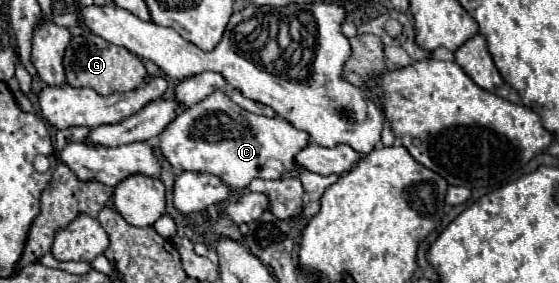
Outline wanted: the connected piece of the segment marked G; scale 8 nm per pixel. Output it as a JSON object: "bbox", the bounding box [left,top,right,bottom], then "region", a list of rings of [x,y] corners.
{"bbox":[65,34,147,94],"region":[[[81,34],[75,36],[67,50],[65,50],[65,74],[67,74],[67,84],[75,88],[93,88],[101,94],[111,94],[111,92],[129,92],[139,88],[145,78],[147,70],[143,60],[137,54],[131,54],[127,48],[109,44],[101,36],[95,34]]]}

